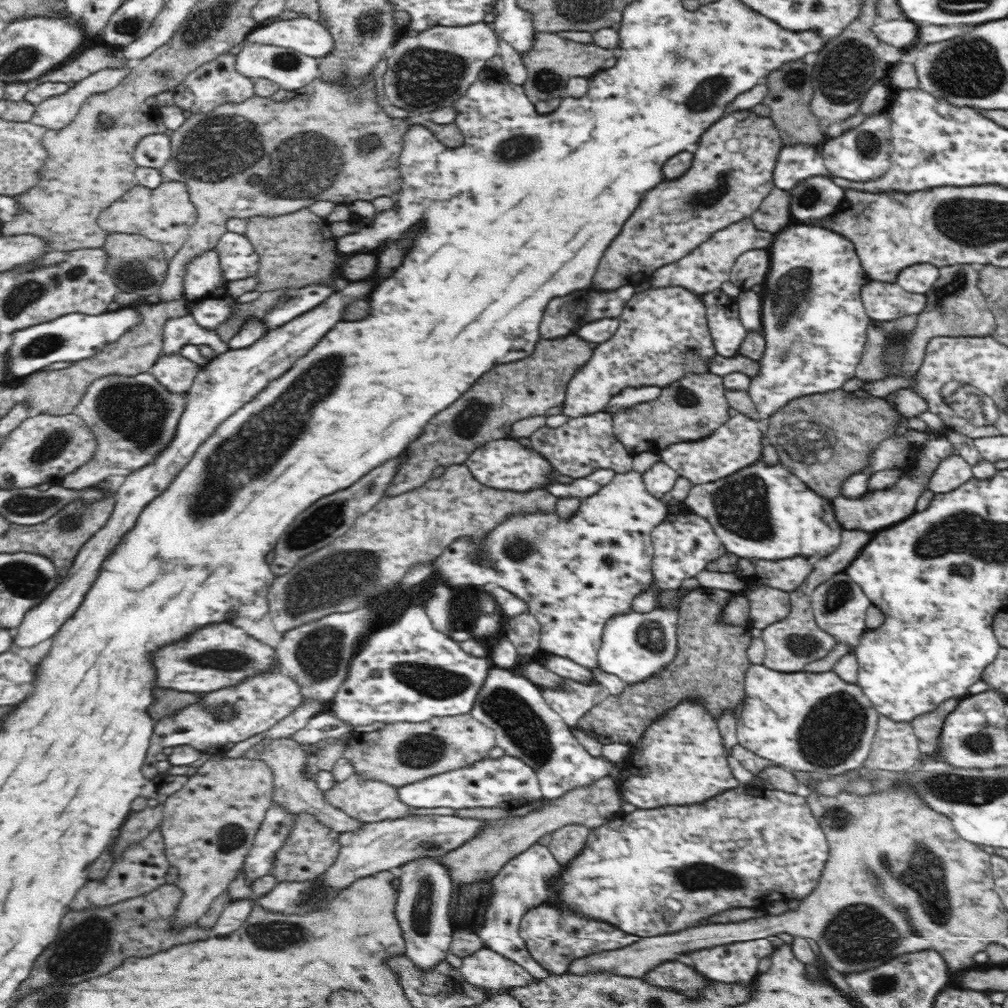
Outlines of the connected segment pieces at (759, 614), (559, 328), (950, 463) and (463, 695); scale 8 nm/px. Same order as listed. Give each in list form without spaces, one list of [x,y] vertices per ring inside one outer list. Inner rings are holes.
[[[759,585],[753,587],[747,592],[748,601],[751,602],[749,607],[749,621],[750,626],[753,628],[766,628],[776,622],[782,621],[787,618],[791,610],[790,593],[779,589],[772,589],[770,586]]]
[[[590,285],[586,289],[565,295],[564,298],[556,298],[550,302],[550,306],[548,306],[550,312],[546,312],[540,322],[539,335],[542,339],[566,337],[574,335],[576,330],[585,324],[599,321],[602,318],[616,319],[635,293],[632,285],[617,287],[613,291],[600,291],[594,285]]]
[[[960,454],[948,455],[930,477],[929,489],[942,494],[956,490],[956,487],[962,486],[973,477],[972,468]]]
[[[408,606],[404,610],[403,615],[395,622],[389,623],[383,629],[376,630],[374,634],[369,634],[368,642],[362,646],[355,654],[349,664],[347,680],[340,686],[338,693],[330,700],[328,710],[332,711],[340,719],[340,721],[350,725],[352,728],[369,725],[370,723],[382,722],[384,724],[392,724],[395,722],[426,722],[436,717],[453,717],[463,714],[471,714],[473,702],[476,700],[477,694],[480,693],[481,687],[484,686],[488,673],[495,667],[492,659],[488,657],[478,658],[470,656],[462,650],[459,641],[450,638],[443,631],[436,630],[432,626],[431,620],[428,620],[425,609],[422,606]]]

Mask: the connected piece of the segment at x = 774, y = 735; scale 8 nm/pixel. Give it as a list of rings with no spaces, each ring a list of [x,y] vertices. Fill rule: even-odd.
[[[751,664],[747,668],[745,676],[745,699],[742,702],[740,712],[738,712],[736,722],[736,736],[738,742],[742,747],[750,750],[750,752],[756,754],[760,758],[766,761],[772,761],[774,764],[780,767],[786,767],[791,769],[793,772],[812,772],[820,776],[827,775],[841,775],[842,773],[859,769],[863,766],[864,761],[867,760],[870,749],[872,748],[872,742],[877,731],[879,712],[874,708],[872,702],[861,690],[858,684],[852,684],[844,681],[844,679],[838,676],[838,673],[833,670],[827,673],[816,673],[816,672],[792,672],[792,673],[781,673],[777,670],[772,670],[763,664]]]

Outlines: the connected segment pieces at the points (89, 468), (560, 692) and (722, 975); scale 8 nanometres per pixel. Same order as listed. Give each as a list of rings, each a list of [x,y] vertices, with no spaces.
[[[149,372],[137,375],[105,375],[90,384],[75,413],[90,427],[96,439],[96,450],[90,461],[74,473],[57,481],[64,488],[81,490],[97,486],[107,476],[127,477],[132,470],[150,464],[175,437],[180,414],[187,404],[184,395],[164,389]]]
[[[571,679],[562,680],[560,688],[542,687],[542,694],[548,706],[555,710],[570,727],[577,722],[593,706],[592,696],[601,690],[600,683],[578,683]]]
[[[761,938],[748,942],[735,942],[734,944],[718,945],[702,950],[685,952],[684,955],[680,956],[679,961],[690,964],[701,976],[707,977],[712,981],[728,984],[747,984],[752,982],[753,978],[756,978],[758,962],[764,956],[771,955],[773,950],[772,944],[767,939]]]

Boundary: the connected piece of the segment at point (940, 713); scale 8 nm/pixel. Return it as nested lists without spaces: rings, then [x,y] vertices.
[[[951,698],[940,703],[932,712],[921,714],[911,720],[915,735],[918,737],[919,751],[922,755],[934,757],[944,762],[941,756],[941,730],[945,718],[957,707],[959,699]]]

